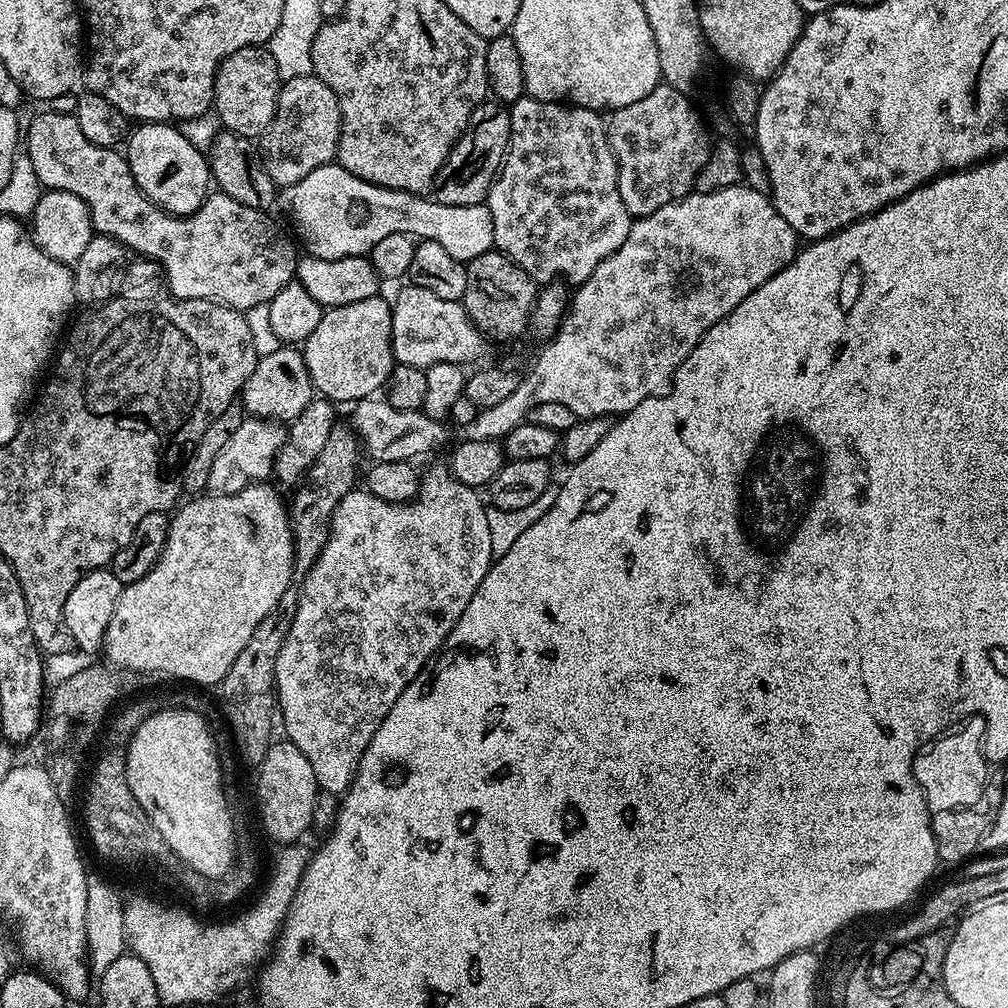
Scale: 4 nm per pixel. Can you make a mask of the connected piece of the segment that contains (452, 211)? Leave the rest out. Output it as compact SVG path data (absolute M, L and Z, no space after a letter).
M338 162L323 164L318 166L318 170L310 170L310 174L302 178L302 182L287 185L279 193L278 200L281 205L284 203L284 208L296 227L295 239L302 248L304 243L303 251L309 256L327 260L368 256L372 248L378 246L378 242L382 242L382 238L387 238L389 234L406 234L417 241L433 240L438 242L438 246L445 248L450 258L465 262L473 260L483 252L493 251L494 248L494 218L490 218L487 203L474 206L446 206L419 192L403 192L366 182L350 174L350 170L346 170Z

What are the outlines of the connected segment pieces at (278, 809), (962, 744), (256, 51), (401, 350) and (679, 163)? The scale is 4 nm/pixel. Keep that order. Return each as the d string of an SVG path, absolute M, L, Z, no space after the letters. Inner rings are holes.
M273 742L266 758L255 769L256 800L260 803L260 820L272 840L287 846L299 841L304 831L313 827L315 798L318 793L314 769L306 762L306 754L287 742Z
M969 717L960 727L962 728L958 732L954 730L945 733L925 745L913 760L912 771L924 792L924 797L927 798L927 806L931 813L973 805L974 802L978 802L979 795L988 783L988 763L983 752L986 730L984 717Z
M252 45L235 51L220 63L215 76L213 109L221 125L240 137L254 140L262 136L273 121L280 75L273 55L263 45Z
M409 283L397 294L392 306L392 359L396 364L429 368L438 362L468 366L484 352L486 337L472 321L463 303L438 298L430 290Z
M665 82L657 84L646 98L638 98L638 102L630 102L630 106L622 106L611 113L606 124L608 141L612 153L616 156L618 170L618 194L622 194L622 202L626 202L626 210L634 218L654 214L662 206L680 200L693 191L696 176L708 157L710 139L704 133L704 124L696 113L691 99L671 88Z

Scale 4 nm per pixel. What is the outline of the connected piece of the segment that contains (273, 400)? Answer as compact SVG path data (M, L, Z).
M282 346L278 350L274 350L274 354L259 357L254 366L254 374L250 374L250 378L246 378L242 393L245 413L262 420L277 422L290 422L294 418L298 418L298 414L302 414L302 410L306 410L306 406L313 399L314 389L310 378L310 370L306 370L303 351L296 346Z

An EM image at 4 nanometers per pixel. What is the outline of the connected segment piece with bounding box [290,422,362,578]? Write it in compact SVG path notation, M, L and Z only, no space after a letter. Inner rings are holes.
M337 422L334 430L330 430L330 442L322 446L322 454L314 458L308 468L308 475L295 489L296 497L290 500L290 519L294 542L294 572L297 577L303 578L312 569L314 562L318 562L328 541L332 515L338 502L342 502L342 498L346 498L346 494L357 487L356 467L360 464L360 456L362 445L359 436L347 423Z

